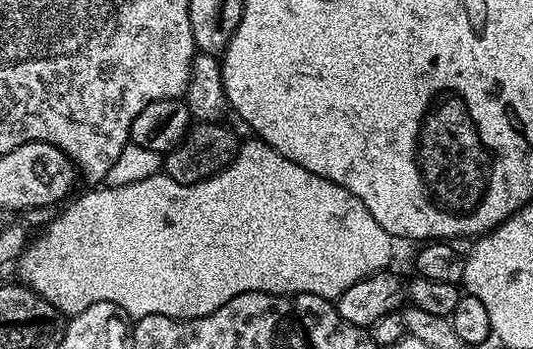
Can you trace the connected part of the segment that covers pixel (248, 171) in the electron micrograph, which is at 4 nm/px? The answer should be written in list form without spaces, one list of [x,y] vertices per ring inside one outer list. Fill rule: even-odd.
[[[250,138],[247,144],[245,141],[239,147],[234,160],[223,172],[218,172],[212,178],[195,184],[181,184],[165,174],[153,176],[157,171],[161,171],[163,164],[164,158],[161,153],[148,150],[147,147],[126,144],[115,165],[108,170],[104,181],[106,186],[94,186],[89,189],[91,192],[86,192],[83,196],[75,195],[74,205],[71,208],[63,207],[61,209],[63,212],[55,220],[53,217],[41,229],[42,236],[36,237],[35,240],[33,237],[27,243],[25,250],[16,261],[16,269],[18,268],[19,274],[22,275],[19,276],[21,283],[31,288],[36,294],[43,296],[48,303],[60,309],[63,316],[67,318],[79,316],[84,310],[88,310],[88,306],[96,302],[112,302],[120,305],[123,312],[130,318],[160,314],[177,320],[191,320],[220,310],[224,302],[236,298],[236,294],[245,292],[273,292],[275,294],[307,292],[333,301],[340,294],[344,294],[348,286],[360,282],[365,276],[373,276],[374,273],[383,271],[389,265],[386,263],[394,256],[395,237],[390,236],[388,230],[384,230],[384,226],[380,226],[380,222],[372,218],[372,214],[368,214],[368,206],[364,206],[364,202],[356,198],[356,194],[348,194],[344,186],[336,186],[336,182],[325,180],[322,176],[304,170],[296,162],[284,158],[284,154],[280,154],[272,146],[265,144],[263,140]]]

